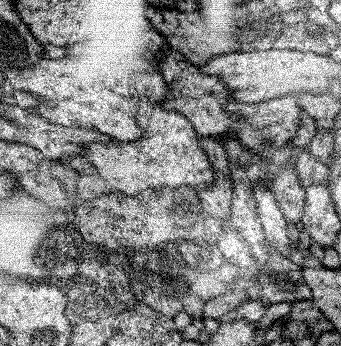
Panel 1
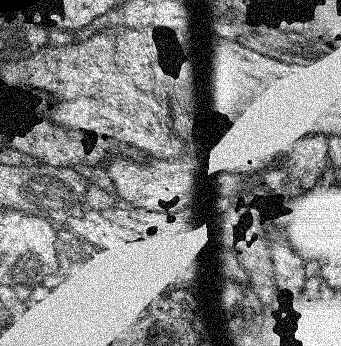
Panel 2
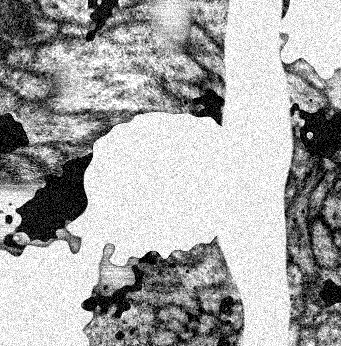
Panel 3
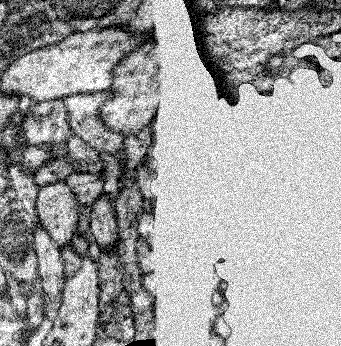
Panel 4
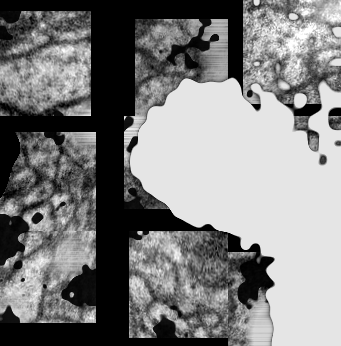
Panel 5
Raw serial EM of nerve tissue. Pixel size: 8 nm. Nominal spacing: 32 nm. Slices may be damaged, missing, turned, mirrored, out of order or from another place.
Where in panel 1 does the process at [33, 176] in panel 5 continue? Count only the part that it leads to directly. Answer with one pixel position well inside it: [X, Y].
[322, 144]

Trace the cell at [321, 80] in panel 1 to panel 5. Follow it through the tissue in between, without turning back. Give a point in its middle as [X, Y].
[59, 73]

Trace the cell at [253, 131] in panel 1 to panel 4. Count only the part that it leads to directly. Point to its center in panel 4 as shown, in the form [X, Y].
[82, 110]

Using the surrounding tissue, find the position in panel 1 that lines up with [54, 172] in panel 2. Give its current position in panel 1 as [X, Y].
[63, 216]

